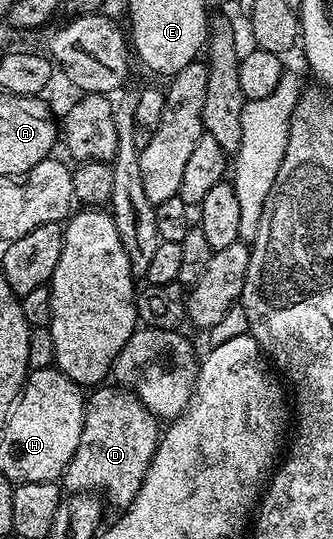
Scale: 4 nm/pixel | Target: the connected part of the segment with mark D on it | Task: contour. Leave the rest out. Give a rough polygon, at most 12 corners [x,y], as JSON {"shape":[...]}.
{"shape":[[133,392],[87,394],[69,494],[123,511],[156,454],[158,421]]}

